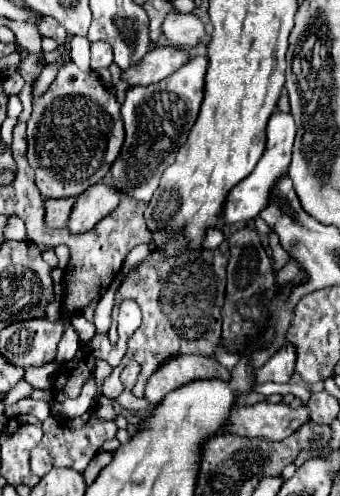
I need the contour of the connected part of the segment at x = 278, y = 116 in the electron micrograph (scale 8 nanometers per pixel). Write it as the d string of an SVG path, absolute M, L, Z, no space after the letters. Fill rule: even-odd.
M276 110L270 120L268 120L268 130L266 130L266 136L268 136L268 142L266 142L266 150L264 150L264 156L260 158L258 166L254 168L254 172L238 182L230 192L228 192L228 198L226 198L226 204L224 204L224 220L226 224L234 224L234 222L240 222L240 220L252 220L254 216L260 214L260 210L266 206L268 202L268 192L270 188L274 186L274 182L286 174L288 170L288 164L290 164L290 152L292 152L292 144L294 144L294 138L296 138L296 122L292 118L290 112L280 112Z

